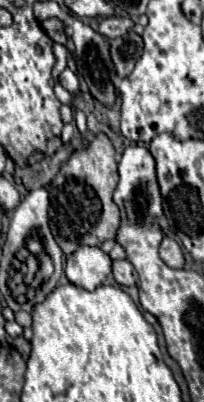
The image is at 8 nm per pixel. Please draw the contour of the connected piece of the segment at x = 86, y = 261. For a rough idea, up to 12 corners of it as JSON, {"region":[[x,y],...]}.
{"region":[[84,246],[66,256],[72,284],[94,290],[111,274],[112,260]]}

